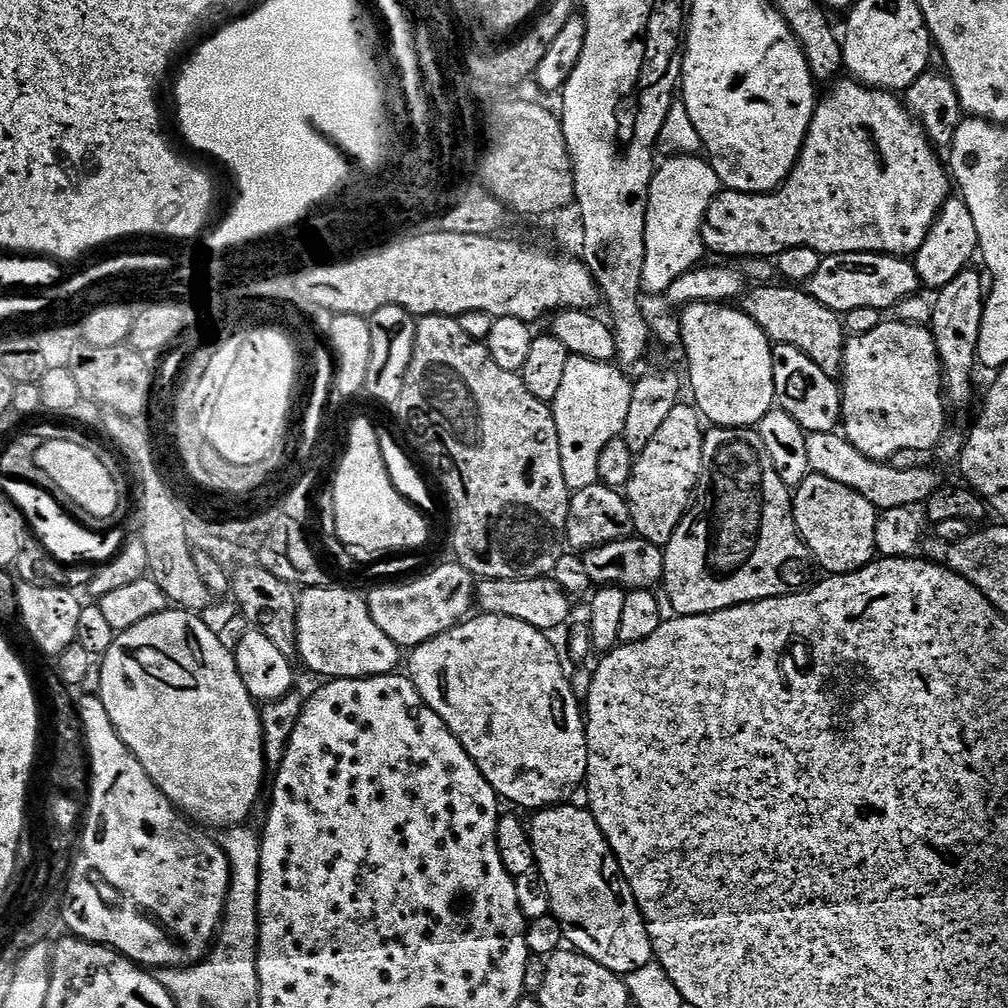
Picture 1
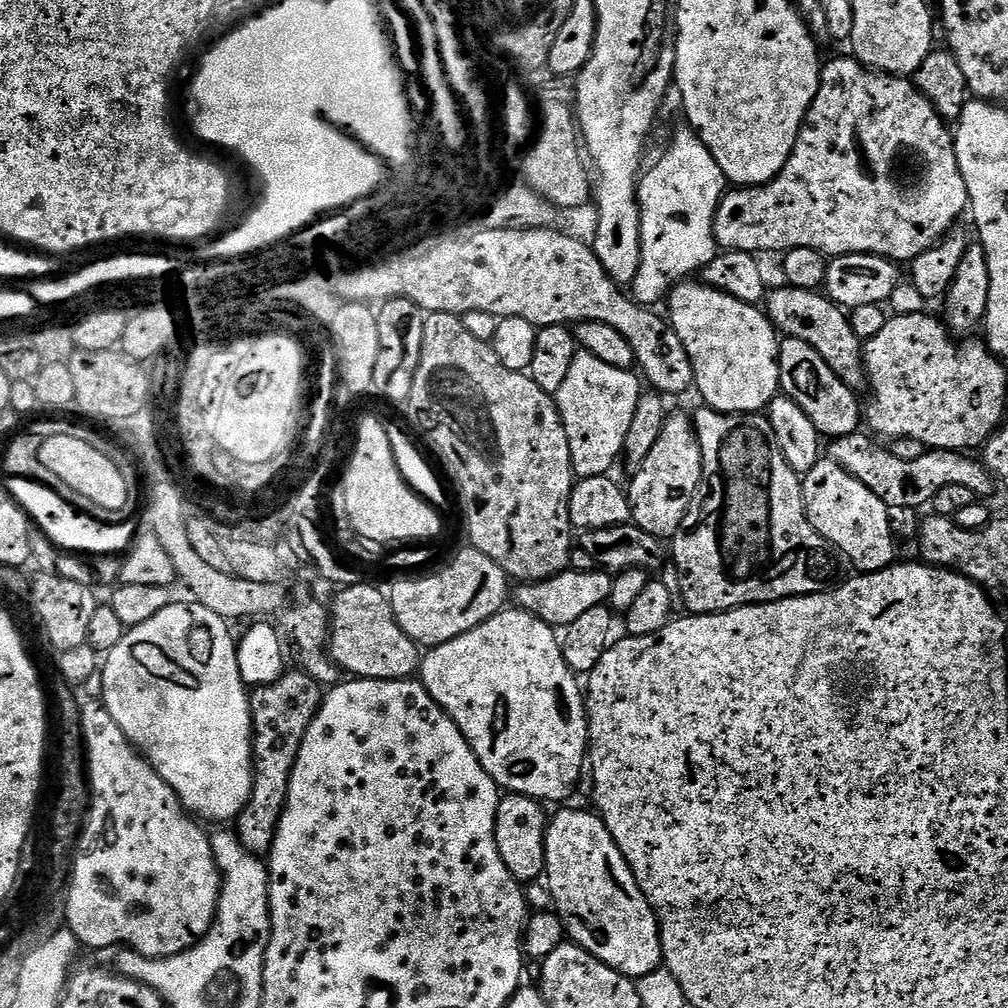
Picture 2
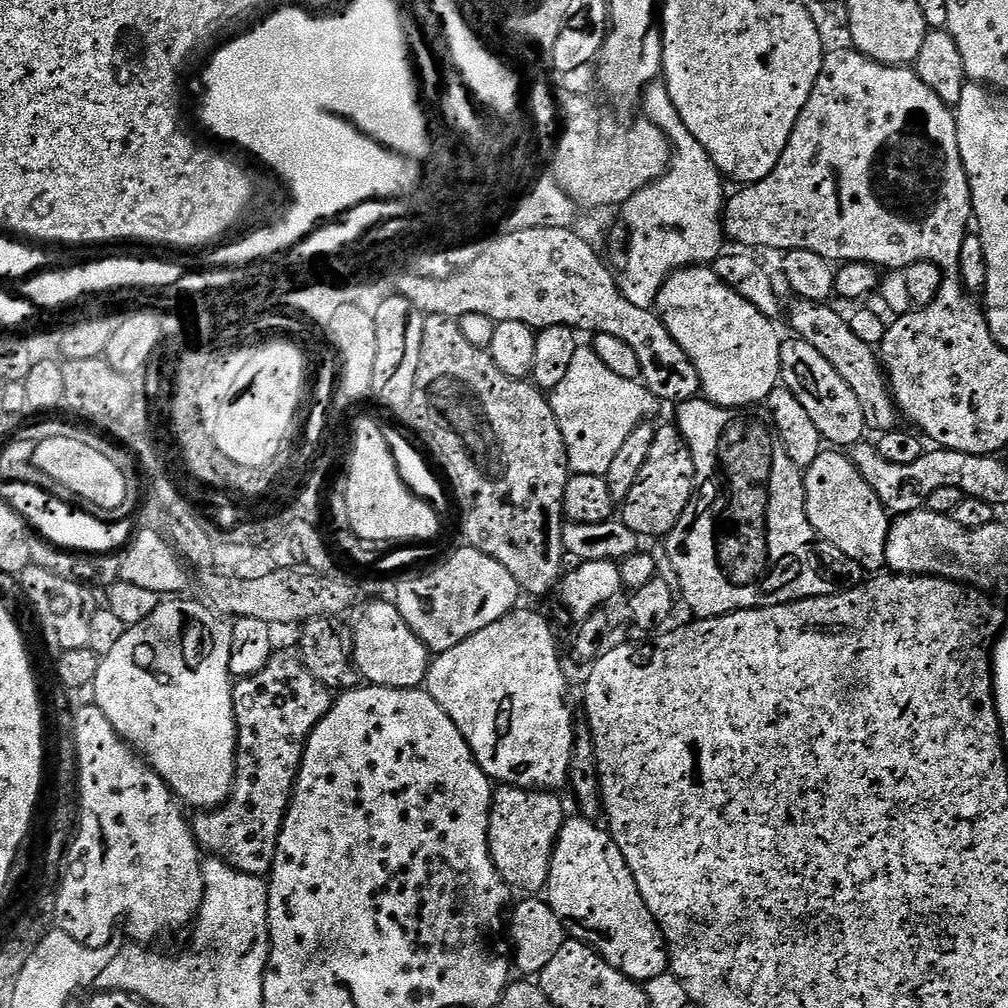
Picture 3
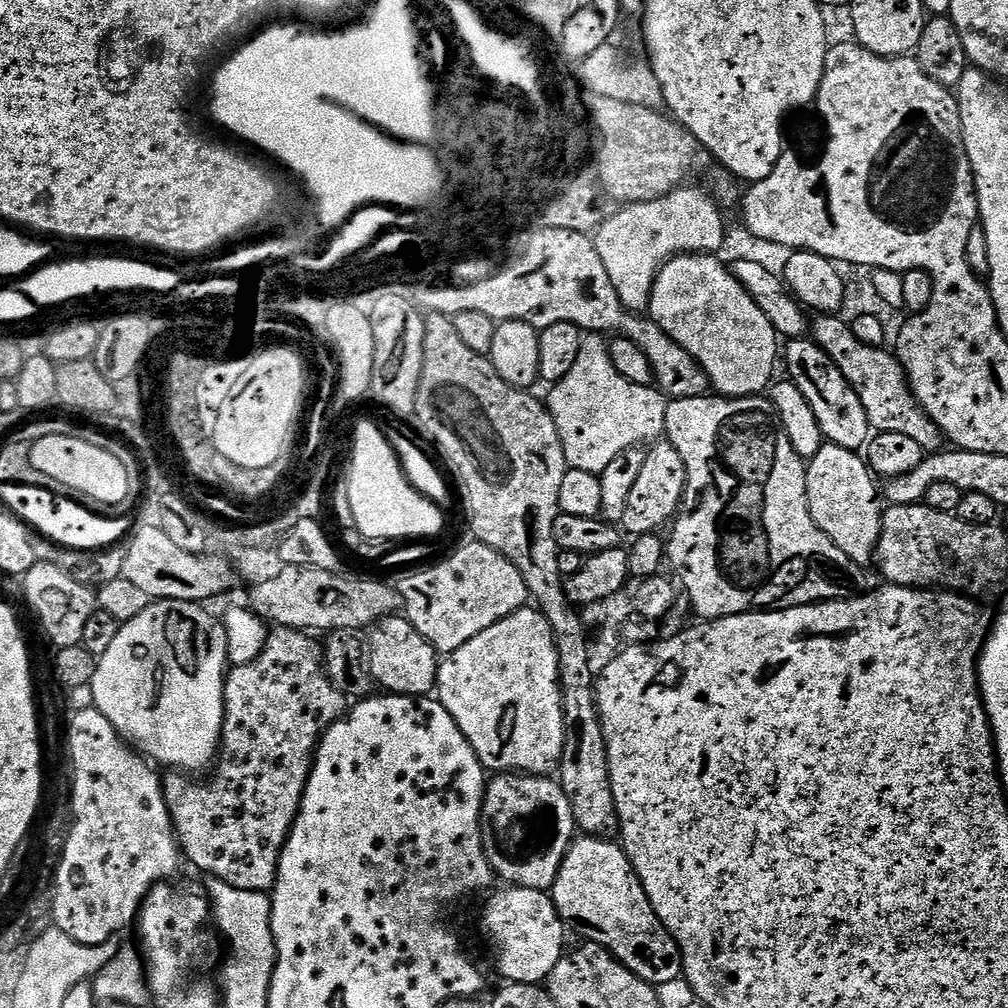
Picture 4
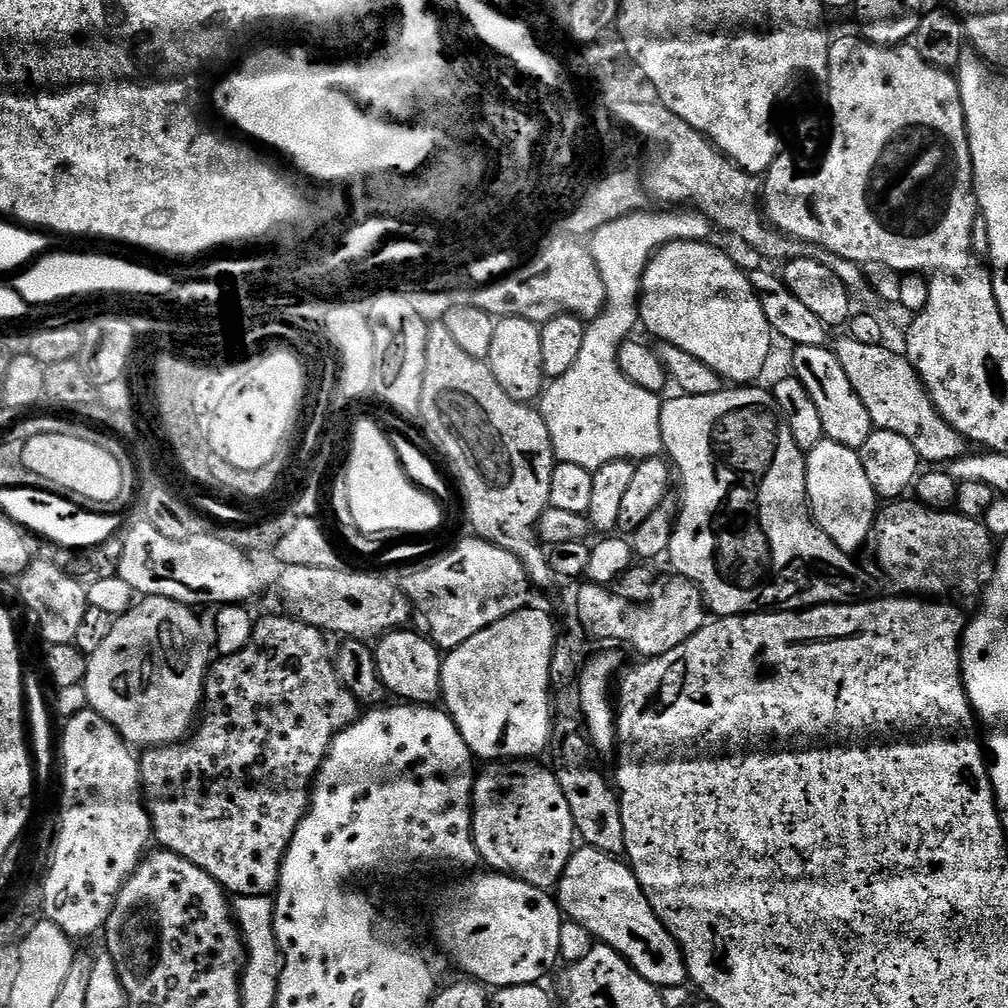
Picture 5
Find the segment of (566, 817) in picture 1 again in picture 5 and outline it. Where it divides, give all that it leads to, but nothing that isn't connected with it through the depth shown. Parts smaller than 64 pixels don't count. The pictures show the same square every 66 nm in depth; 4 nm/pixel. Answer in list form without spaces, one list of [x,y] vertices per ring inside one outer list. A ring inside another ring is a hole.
[[[580,846],[572,853],[558,885],[558,903],[563,915],[581,924],[601,944],[609,944],[630,962],[642,978],[663,990],[689,983],[684,953],[668,932],[668,927],[654,914],[638,882],[636,873],[623,859],[597,848]]]

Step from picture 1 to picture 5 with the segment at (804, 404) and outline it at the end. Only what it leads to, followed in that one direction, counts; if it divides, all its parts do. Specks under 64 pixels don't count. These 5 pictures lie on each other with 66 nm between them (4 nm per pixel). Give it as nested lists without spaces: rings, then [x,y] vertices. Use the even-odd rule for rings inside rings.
[[[799,346],[795,352],[791,371],[806,386],[810,398],[814,398],[814,406],[818,406],[818,412],[822,414],[825,437],[858,450],[866,442],[866,438],[870,438],[874,425],[866,406],[862,404],[862,398],[858,398],[854,386],[850,384],[842,362],[838,362],[835,351],[828,346]]]

